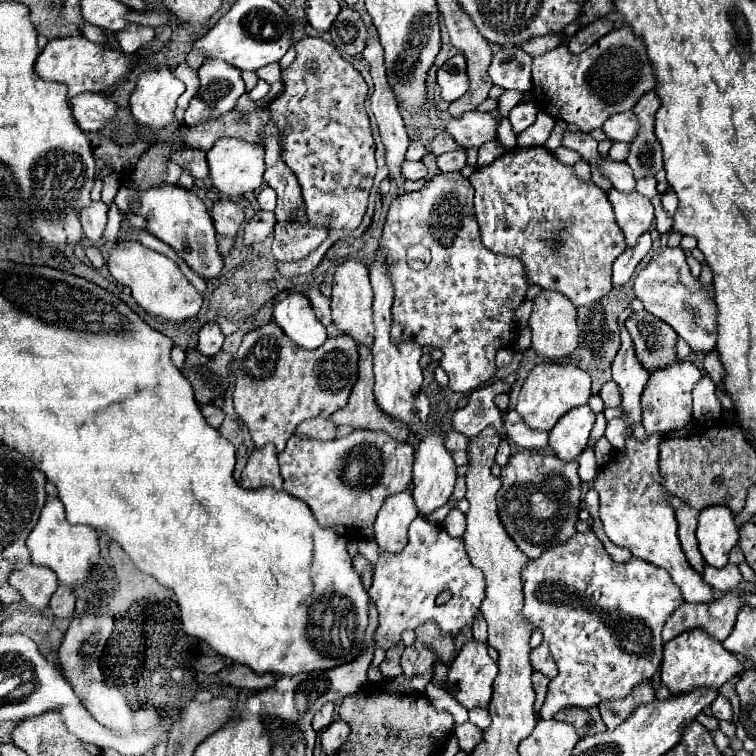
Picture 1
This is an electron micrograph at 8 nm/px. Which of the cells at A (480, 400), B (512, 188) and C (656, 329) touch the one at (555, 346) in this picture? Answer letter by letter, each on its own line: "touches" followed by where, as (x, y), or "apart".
A: apart
B: touches (563, 295)
C: apart

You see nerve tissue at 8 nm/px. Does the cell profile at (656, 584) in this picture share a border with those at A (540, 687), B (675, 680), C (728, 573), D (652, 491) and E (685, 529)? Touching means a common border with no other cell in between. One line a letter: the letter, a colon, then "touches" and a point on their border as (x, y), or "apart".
A: touches (545, 694)
B: touches (662, 655)
C: apart
D: touches (667, 573)
E: apart

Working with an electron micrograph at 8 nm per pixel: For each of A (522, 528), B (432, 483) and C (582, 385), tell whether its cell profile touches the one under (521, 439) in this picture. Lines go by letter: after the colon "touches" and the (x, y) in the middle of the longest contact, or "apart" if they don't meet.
A: touches (530, 450)
B: apart
C: touches (527, 424)

